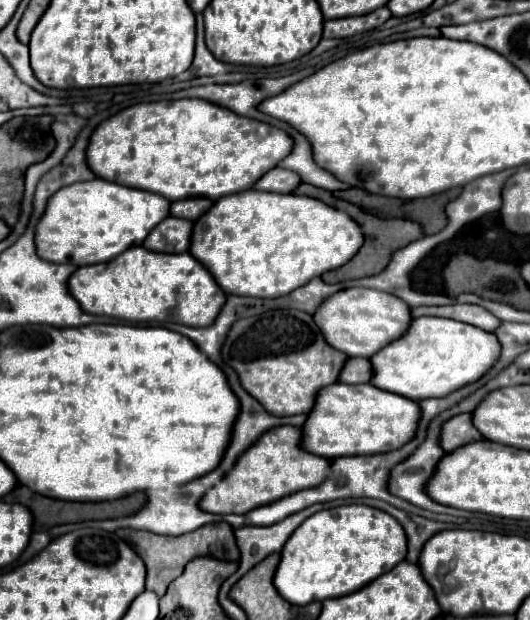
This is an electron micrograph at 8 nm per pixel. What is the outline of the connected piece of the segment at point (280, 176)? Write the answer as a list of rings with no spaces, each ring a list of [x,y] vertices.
[[[273,168],[263,176],[263,180],[255,182],[255,188],[265,192],[291,194],[299,184],[301,184],[301,176],[297,172],[291,172],[285,168]]]

